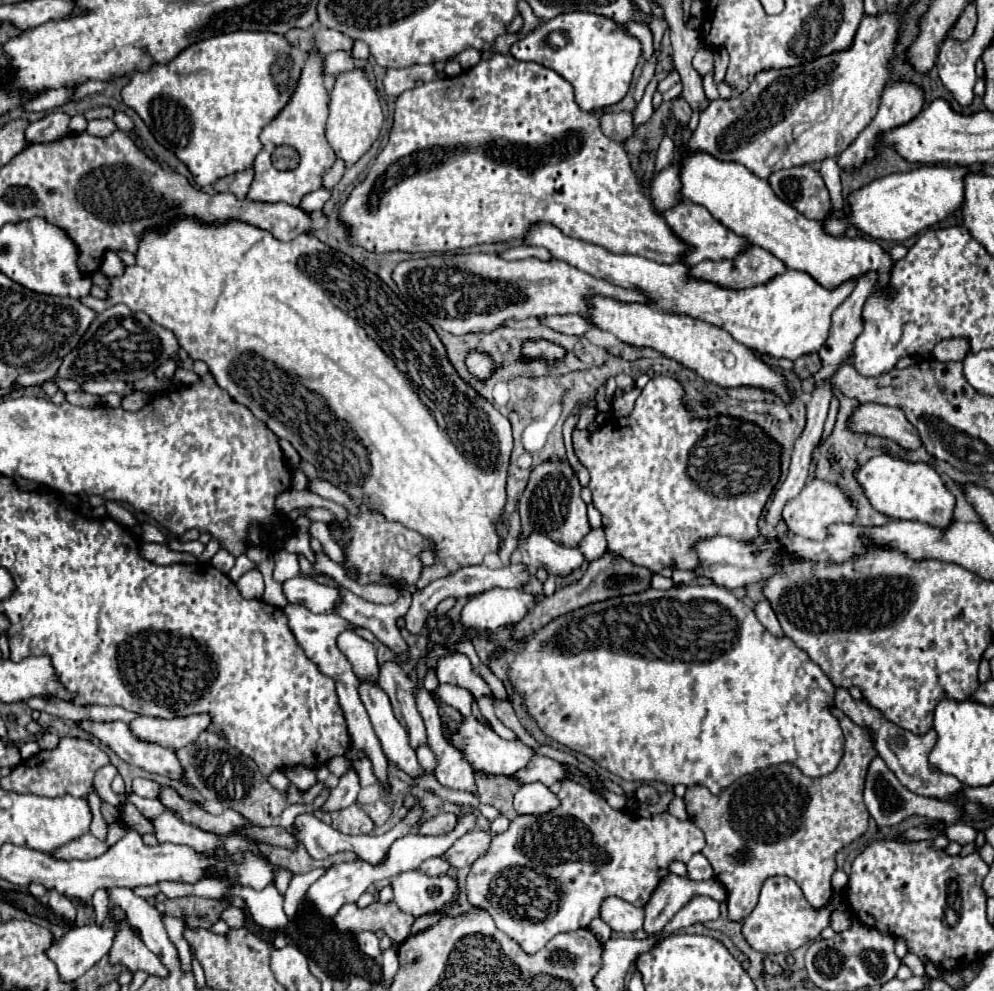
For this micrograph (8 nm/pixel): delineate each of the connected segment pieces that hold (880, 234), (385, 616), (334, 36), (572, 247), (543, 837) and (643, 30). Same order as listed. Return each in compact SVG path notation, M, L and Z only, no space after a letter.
M925 165L907 173L893 173L881 179L875 179L867 187L849 195L851 215L845 219L835 219L833 213L829 213L831 217L825 219L825 229L831 235L843 235L847 225L853 225L873 239L905 241L917 235L919 231L939 221L945 221L949 215L961 209L961 203L965 199L963 179L969 173L971 173L969 167Z
M315 577L315 579L317 579L319 583L333 585L333 587L339 587L339 589L341 589L341 599L339 599L339 605L337 605L337 615L341 615L343 619L347 619L347 621L351 621L351 623L355 623L355 625L359 625L359 627L369 629L369 631L377 637L377 641L383 643L383 645L387 645L403 663L409 661L407 641L401 637L401 631L399 631L399 627L395 625L397 617L403 617L403 615L409 611L409 607L411 607L411 593L409 593L409 591L401 589L401 591L399 591L399 599L397 599L395 603L391 603L391 605L375 605L375 603L369 603L369 601L365 601L365 599L353 595L351 591L343 589L343 587L341 587L337 581L333 581L333 579L327 579L327 577Z
M315 25L313 27L313 45L319 53L329 55L335 51L349 51L353 47L353 39L349 39L347 35L339 33L339 31Z
M547 223L535 225L527 233L525 241L529 245L541 245L549 249L555 259L567 261L569 265L597 279L605 279L613 285L645 293L647 297L653 299L655 307L665 313L689 315L709 325L723 327L727 333L731 333L731 337L737 343L757 351L759 355L769 355L775 359L795 361L797 357L817 353L829 335L833 311L851 295L855 287L855 281L847 281L841 287L829 291L821 287L811 275L787 269L783 275L777 275L765 285L749 287L743 291L723 289L707 281L689 279L687 275L689 267L685 263L663 265L639 255L617 255L603 247L567 237L561 231L557 231L557 227Z
M573 779L561 783L557 797L559 807L545 815L515 817L505 833L491 839L487 853L471 865L467 877L469 903L485 909L497 927L517 941L529 955L545 947L545 943L549 943L557 933L587 927L595 917L599 917L601 903L611 895L635 906L637 899L641 899L641 907L645 907L659 881L669 873L669 863L675 859L687 863L705 845L703 831L693 821L679 821L671 813L661 813L649 819L633 817L627 811L609 807L599 793Z
M629 21L629 23L621 23L625 27L625 31L629 31L629 35L633 35L635 39L639 39L641 47L643 47L643 57L649 59L653 55L653 47L651 47L651 31L645 23L641 21Z

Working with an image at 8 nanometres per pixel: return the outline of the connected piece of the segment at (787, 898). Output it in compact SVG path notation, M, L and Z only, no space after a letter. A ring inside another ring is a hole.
M769 877L761 887L761 897L753 913L743 921L743 935L749 945L763 955L789 953L801 945L819 937L819 933L831 925L829 909L815 909L807 903L799 885L789 877Z

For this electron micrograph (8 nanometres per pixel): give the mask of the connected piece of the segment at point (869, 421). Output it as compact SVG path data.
M877 403L861 405L853 413L849 425L853 431L875 433L879 437L895 441L909 451L921 447L921 437L917 435L917 429L905 419L903 411L897 411L897 407L883 407Z

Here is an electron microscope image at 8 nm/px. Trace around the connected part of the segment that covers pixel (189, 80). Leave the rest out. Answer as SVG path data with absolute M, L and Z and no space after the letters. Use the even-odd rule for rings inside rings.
M235 31L217 35L187 47L167 65L153 65L145 73L133 73L129 85L123 87L121 97L127 107L135 109L153 137L187 165L195 183L207 187L225 175L245 171L253 165L261 151L261 129L281 113L281 107L289 103L297 87L301 67L295 63L291 51L291 43L275 33Z

